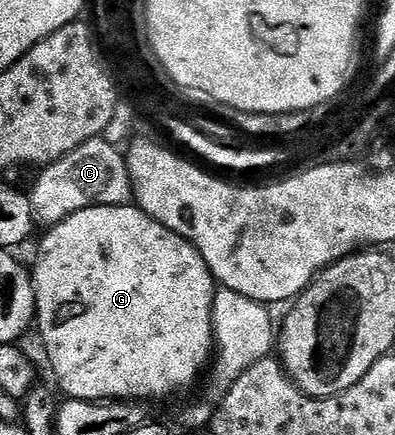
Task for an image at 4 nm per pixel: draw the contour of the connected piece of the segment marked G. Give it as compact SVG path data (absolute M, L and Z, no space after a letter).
M98 205L91 211L78 212L70 216L69 219L61 221L53 225L49 229L50 232L42 240L42 245L38 248L38 261L32 264L32 275L34 278L34 289L36 290L36 332L42 335L42 344L46 347L46 356L50 359L50 368L54 371L54 376L58 380L62 380L62 384L66 388L70 388L68 392L71 400L97 400L99 402L146 402L149 396L168 396L172 392L178 392L181 388L186 388L194 379L197 378L198 372L203 372L208 366L208 357L215 351L214 343L214 327L212 326L212 302L214 301L214 293L216 291L216 281L213 276L208 274L206 263L202 261L198 253L193 251L189 244L185 243L180 236L175 236L172 230L159 226L155 220L150 219L150 215L141 210L133 210L128 212L127 205Z

